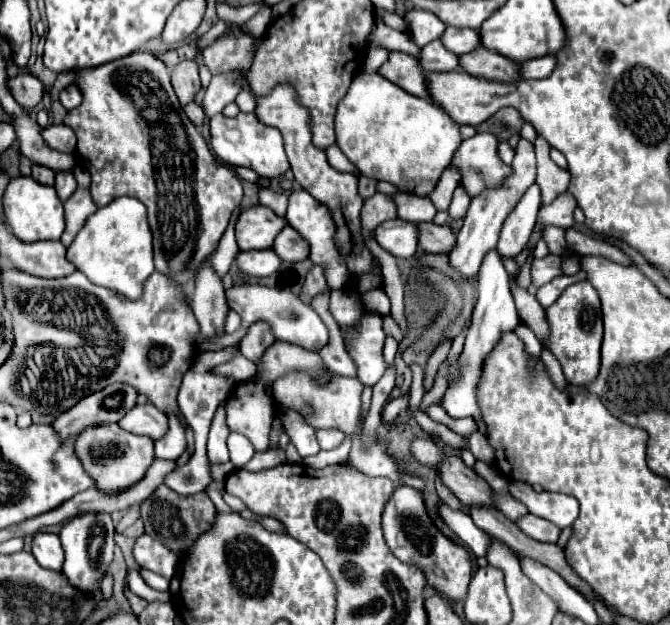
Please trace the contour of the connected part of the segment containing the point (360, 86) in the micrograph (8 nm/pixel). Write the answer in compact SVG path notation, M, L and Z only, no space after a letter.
M365 72L353 78L345 98L337 106L335 136L337 136L337 146L357 166L357 170L363 176L391 182L399 192L415 194L419 198L431 196L443 170L449 166L453 152L461 144L459 124L455 124L439 106L435 106L425 98L407 94L405 90L391 84L379 74L365 74Z

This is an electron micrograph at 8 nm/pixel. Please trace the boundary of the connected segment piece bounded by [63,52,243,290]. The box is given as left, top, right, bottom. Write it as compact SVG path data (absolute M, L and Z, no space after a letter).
M135 52L135 54L129 54L125 58L119 58L119 60L113 60L111 64L103 64L103 66L97 66L97 68L85 68L85 70L79 70L77 72L77 80L75 80L83 92L83 104L75 110L69 110L63 124L71 126L73 132L77 134L77 156L79 160L83 162L83 166L87 168L87 172L91 174L91 196L93 196L93 202L97 204L97 200L115 200L119 196L133 196L137 200L141 200L145 206L147 206L147 212L149 212L149 226L151 226L151 232L153 232L153 254L155 254L155 268L157 272L165 274L169 280L173 280L175 284L183 284L185 290L193 290L193 282L195 282L195 274L199 270L199 266L213 254L213 250L217 248L229 220L231 220L231 214L235 210L235 206L241 202L243 198L243 188L241 188L241 180L239 176L235 174L233 168L229 168L227 164L223 164L221 160L217 160L213 156L213 152L209 150L207 142L203 140L203 136L197 132L197 128L191 124L191 120L185 116L173 88L171 88L171 82L169 82L169 70L165 64L161 64L161 60L155 58L153 52Z

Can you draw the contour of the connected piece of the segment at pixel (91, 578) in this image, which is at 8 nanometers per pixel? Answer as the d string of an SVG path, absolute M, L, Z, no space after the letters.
M85 512L83 516L75 516L67 520L59 532L63 550L65 550L65 562L63 572L69 578L69 582L75 588L81 588L83 592L95 594L99 590L99 580L107 572L111 560L113 560L113 520L107 512Z

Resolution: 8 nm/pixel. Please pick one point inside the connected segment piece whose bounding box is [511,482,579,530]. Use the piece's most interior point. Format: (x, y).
(560, 509)

